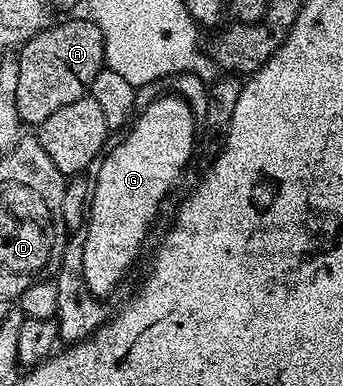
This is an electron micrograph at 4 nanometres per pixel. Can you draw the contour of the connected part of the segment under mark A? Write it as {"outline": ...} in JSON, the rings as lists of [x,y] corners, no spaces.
{"outline":[[[83,17],[57,23],[23,43],[16,55],[20,69],[16,109],[20,109],[20,117],[26,125],[48,121],[56,109],[86,97],[96,73],[104,66],[104,37],[93,19]]]}

